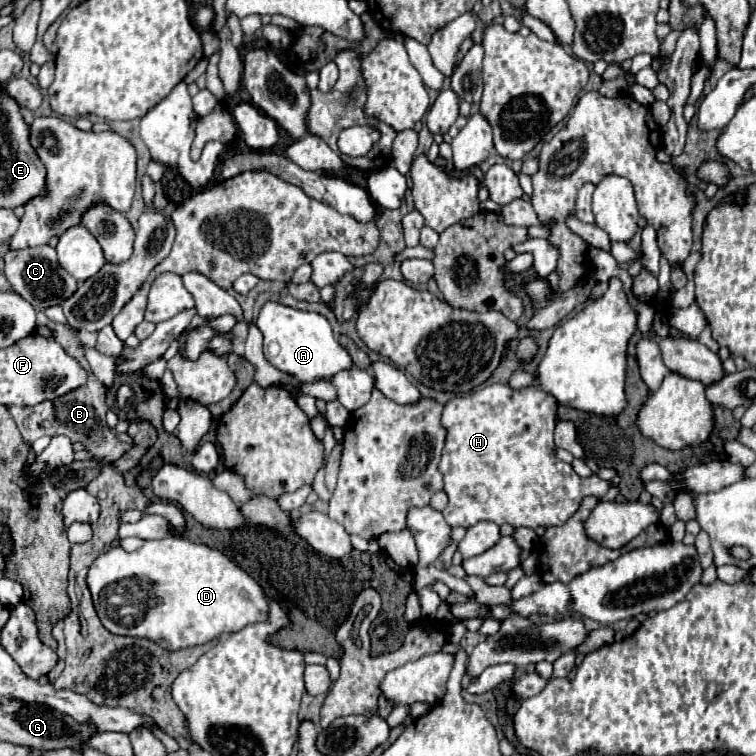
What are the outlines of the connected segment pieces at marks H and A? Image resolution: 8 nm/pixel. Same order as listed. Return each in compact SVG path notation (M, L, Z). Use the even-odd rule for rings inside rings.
M489 385L471 395L455 397L443 405L441 425L447 431L439 471L443 475L445 493L449 497L443 517L451 527L469 529L479 521L493 521L497 525L511 523L513 527L551 527L563 525L577 509L583 497L603 497L609 491L609 481L597 475L579 477L569 463L563 463L555 455L553 429L557 423L557 401L551 393L539 387L527 387L521 391L509 385Z
M265 303L257 327L263 333L263 353L265 359L279 371L299 379L301 383L315 383L323 379L333 379L343 369L353 369L349 353L333 337L329 321L319 313L297 311L281 303Z

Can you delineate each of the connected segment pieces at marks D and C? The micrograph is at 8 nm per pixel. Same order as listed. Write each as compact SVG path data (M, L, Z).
M171 535L161 541L145 541L133 553L127 553L121 547L113 547L111 551L101 553L87 577L93 603L103 627L115 635L127 637L143 637L167 651L181 651L197 645L205 645L217 639L223 633L237 633L247 625L267 621L269 603L267 597L241 567L237 567L227 555L217 549L209 549L201 543L191 543L189 539Z
M39 245L23 251L9 251L5 255L5 277L11 283L11 289L29 301L37 311L47 307L61 305L77 291L77 281L59 265L55 249L49 245Z

